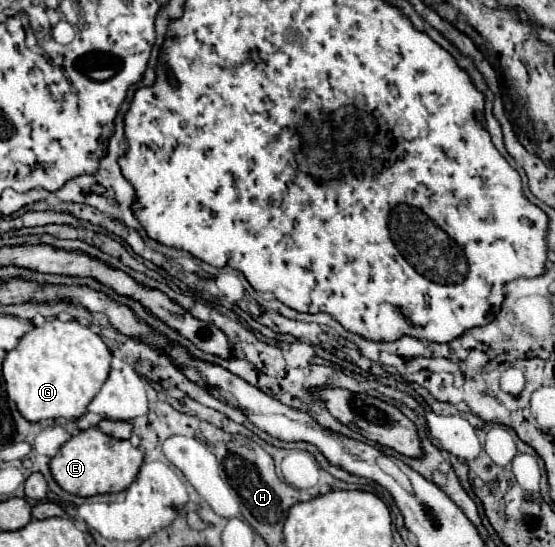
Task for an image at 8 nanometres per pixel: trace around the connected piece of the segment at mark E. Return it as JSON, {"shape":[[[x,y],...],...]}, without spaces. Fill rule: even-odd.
{"shape":[[[90,427],[70,437],[60,447],[60,451],[50,459],[50,473],[64,491],[78,497],[92,497],[98,493],[118,493],[128,489],[138,475],[142,459],[142,451],[132,447],[130,441],[114,439],[98,431],[98,427]]]}

